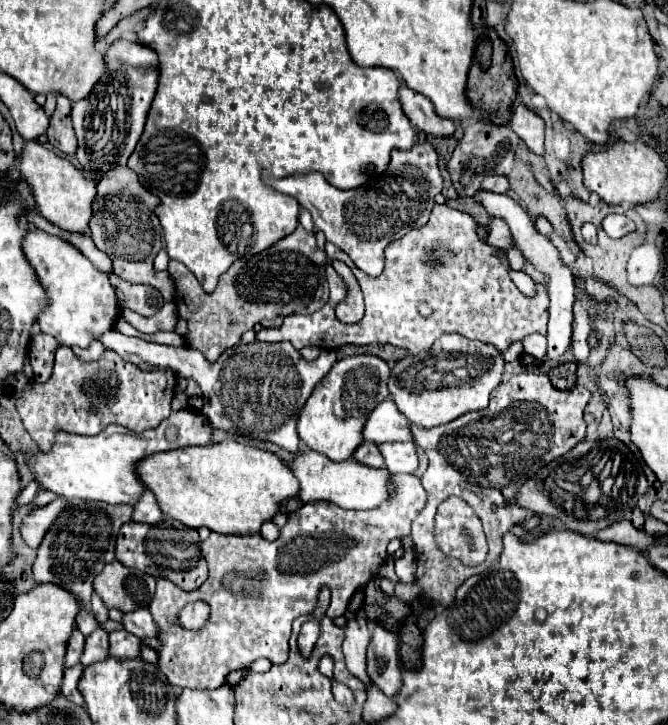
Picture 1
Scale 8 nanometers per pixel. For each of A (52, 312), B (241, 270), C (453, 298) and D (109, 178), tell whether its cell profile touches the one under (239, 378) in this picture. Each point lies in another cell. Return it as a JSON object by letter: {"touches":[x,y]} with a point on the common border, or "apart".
{"A":{"touches":[103,332]},"B":{"touches":[208,359]},"C":{"touches":[279,341]},"D":"apart"}

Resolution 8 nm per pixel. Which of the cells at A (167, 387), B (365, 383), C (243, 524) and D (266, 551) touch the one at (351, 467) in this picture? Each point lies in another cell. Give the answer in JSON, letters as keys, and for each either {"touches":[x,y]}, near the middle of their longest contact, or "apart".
{"A":"apart","B":{"touches":[326,455]},"C":{"touches":[294,476]},"D":{"touches":[355,509]}}

